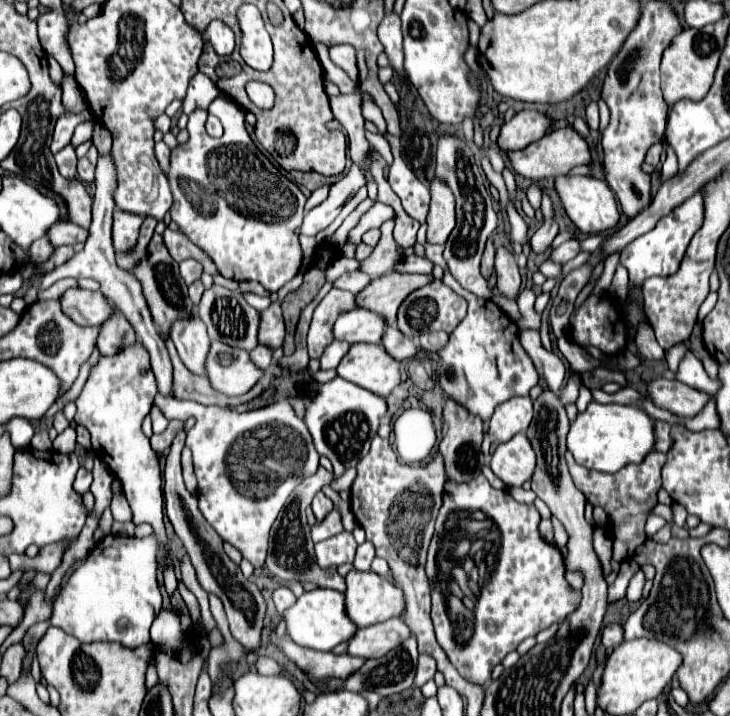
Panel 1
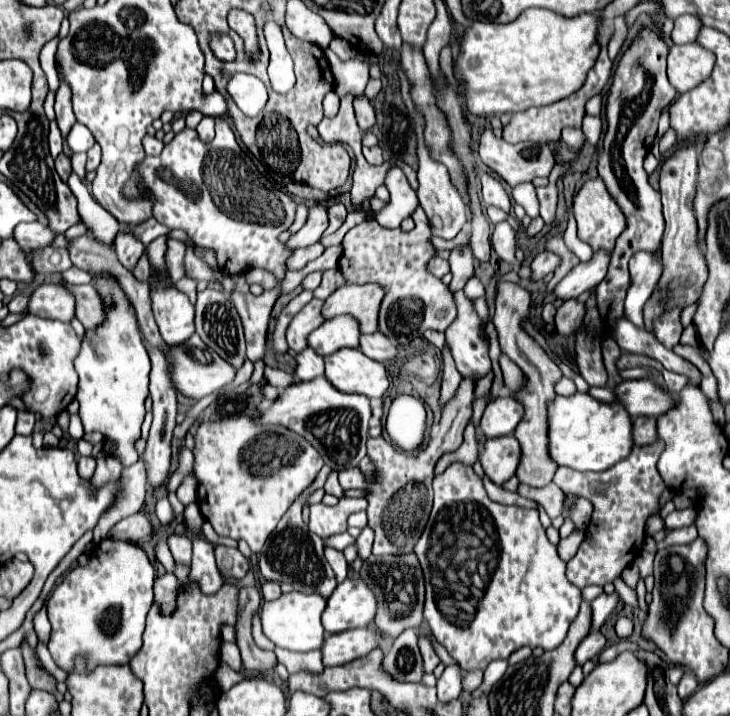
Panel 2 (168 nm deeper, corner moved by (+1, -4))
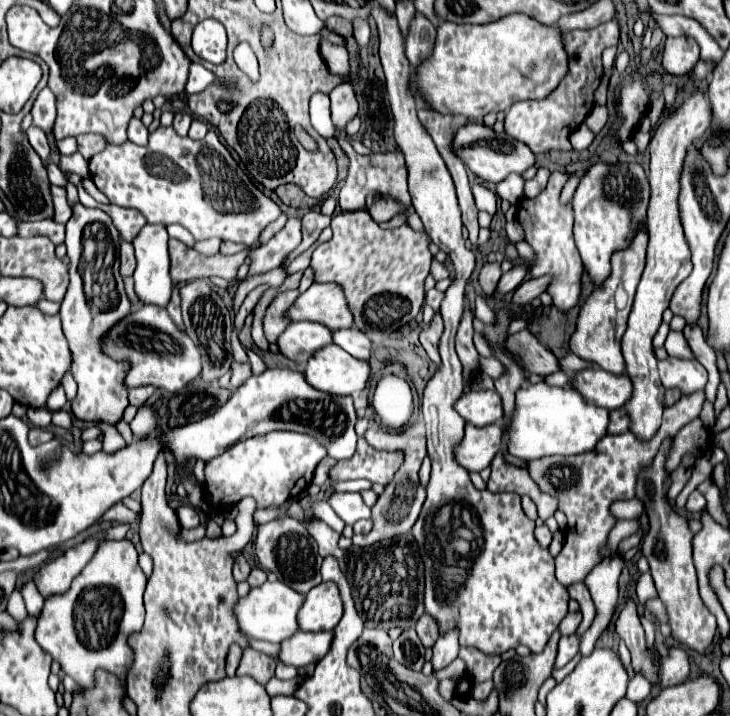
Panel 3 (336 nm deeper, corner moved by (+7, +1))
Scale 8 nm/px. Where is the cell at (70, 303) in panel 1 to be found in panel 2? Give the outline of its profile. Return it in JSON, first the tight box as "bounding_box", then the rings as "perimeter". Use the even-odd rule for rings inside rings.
{"bounding_box":[27,283,75,323],"perimeter":[[[43,283],[31,293],[27,309],[33,315],[69,323],[75,317],[75,299],[65,287]]]}

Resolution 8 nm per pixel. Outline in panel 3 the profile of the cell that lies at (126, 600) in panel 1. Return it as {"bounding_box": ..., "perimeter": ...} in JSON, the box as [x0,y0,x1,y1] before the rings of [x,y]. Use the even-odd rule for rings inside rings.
{"bounding_box":[35,538,147,688],"perimeter":[[[123,538],[101,542],[91,562],[73,580],[71,588],[45,600],[35,628],[37,644],[83,688],[93,684],[93,672],[97,668],[123,678],[125,668],[131,664],[127,638],[131,632],[141,630],[145,616],[145,584],[147,576],[139,568],[139,554],[131,540]]]}

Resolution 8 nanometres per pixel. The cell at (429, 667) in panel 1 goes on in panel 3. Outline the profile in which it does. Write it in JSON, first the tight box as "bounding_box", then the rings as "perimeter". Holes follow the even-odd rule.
{"bounding_box":[417,614,439,648],"perimeter":[[[423,614],[423,616],[419,618],[419,622],[417,622],[417,634],[419,634],[419,640],[421,640],[421,644],[423,644],[425,648],[433,648],[433,644],[435,644],[437,638],[439,638],[437,622],[435,622],[431,616]]]}

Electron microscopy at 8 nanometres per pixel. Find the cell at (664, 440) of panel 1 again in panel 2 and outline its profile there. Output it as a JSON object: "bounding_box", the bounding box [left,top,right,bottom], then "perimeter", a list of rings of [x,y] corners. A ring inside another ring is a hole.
{"bounding_box":[633,417,657,445],"perimeter":[[[637,417],[633,419],[633,441],[635,445],[647,445],[657,439],[657,421],[655,417]]]}

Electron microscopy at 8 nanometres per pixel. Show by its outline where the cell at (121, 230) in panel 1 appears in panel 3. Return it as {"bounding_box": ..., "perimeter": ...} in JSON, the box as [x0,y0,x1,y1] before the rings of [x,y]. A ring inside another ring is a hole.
{"bounding_box":[119,242,135,276],"perimeter":[[[121,242],[119,250],[119,260],[121,260],[121,276],[131,276],[135,270],[135,256],[133,256],[133,244],[131,242]]]}

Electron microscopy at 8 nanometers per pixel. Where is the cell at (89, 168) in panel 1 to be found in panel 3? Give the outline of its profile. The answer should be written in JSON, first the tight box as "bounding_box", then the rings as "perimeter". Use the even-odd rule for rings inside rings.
{"bounding_box":[77,134,105,160],"perimeter":[[[87,134],[87,136],[77,136],[79,152],[85,160],[91,160],[95,154],[99,154],[105,148],[105,140],[99,134]]]}

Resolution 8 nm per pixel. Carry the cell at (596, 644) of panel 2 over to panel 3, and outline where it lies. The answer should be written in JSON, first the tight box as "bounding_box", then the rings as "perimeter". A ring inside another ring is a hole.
{"bounding_box":[555,634,581,668],"perimeter":[[[577,634],[563,636],[559,640],[559,654],[557,654],[555,668],[563,668],[579,652],[579,642],[581,642],[581,636],[577,636]]]}

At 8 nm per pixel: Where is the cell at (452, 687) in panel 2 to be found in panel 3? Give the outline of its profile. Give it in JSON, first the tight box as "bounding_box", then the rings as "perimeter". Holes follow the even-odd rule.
{"bounding_box":[433,632,459,670],"perimeter":[[[447,632],[445,636],[439,636],[437,644],[433,646],[433,670],[441,670],[445,666],[449,666],[459,654],[459,642],[457,642],[457,632]]]}

